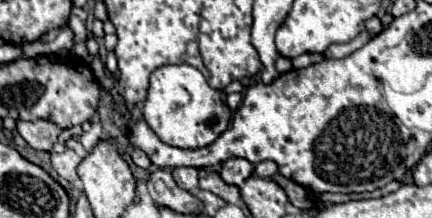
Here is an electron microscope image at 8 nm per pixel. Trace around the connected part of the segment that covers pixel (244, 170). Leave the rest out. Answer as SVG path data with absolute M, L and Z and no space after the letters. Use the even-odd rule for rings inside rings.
M228 159L222 163L220 169L220 177L236 187L240 187L252 173L254 173L254 165L246 159Z

